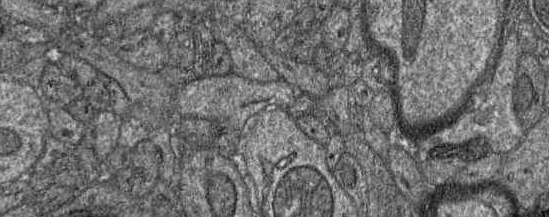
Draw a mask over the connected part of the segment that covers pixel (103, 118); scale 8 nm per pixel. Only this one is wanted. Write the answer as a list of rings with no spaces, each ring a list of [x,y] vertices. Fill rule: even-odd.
[[[111,110],[97,112],[94,115],[94,145],[93,151],[100,162],[118,147],[118,138],[122,118]]]

